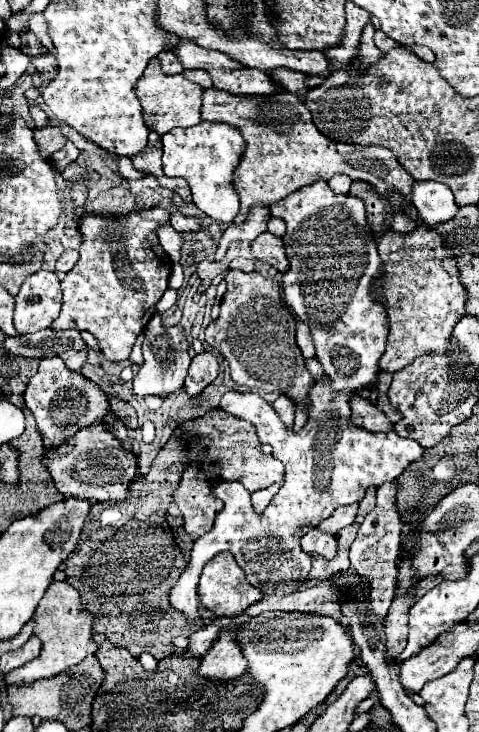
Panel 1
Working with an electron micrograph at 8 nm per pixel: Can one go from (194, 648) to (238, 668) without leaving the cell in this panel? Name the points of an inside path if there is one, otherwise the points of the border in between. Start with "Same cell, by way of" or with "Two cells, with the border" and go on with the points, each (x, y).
Two cells, with the border (201, 657), (204, 654), (206, 654), (206, 652), (213, 646), (213, 643), (216, 643), (219, 640), (219, 637), (221, 636), (221, 630)

